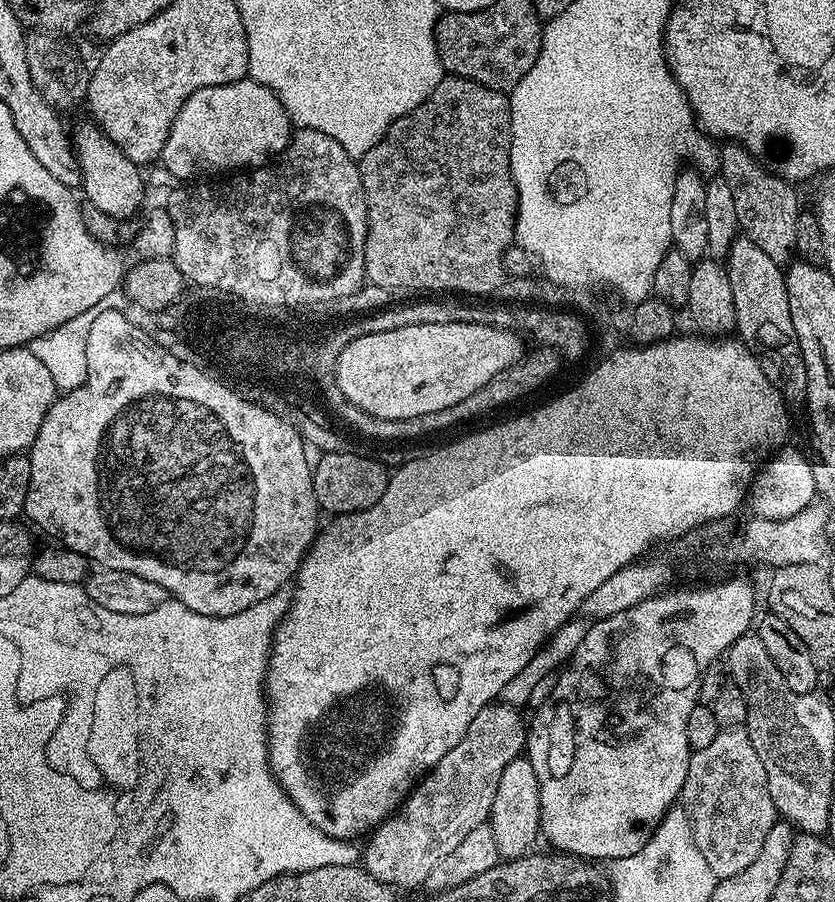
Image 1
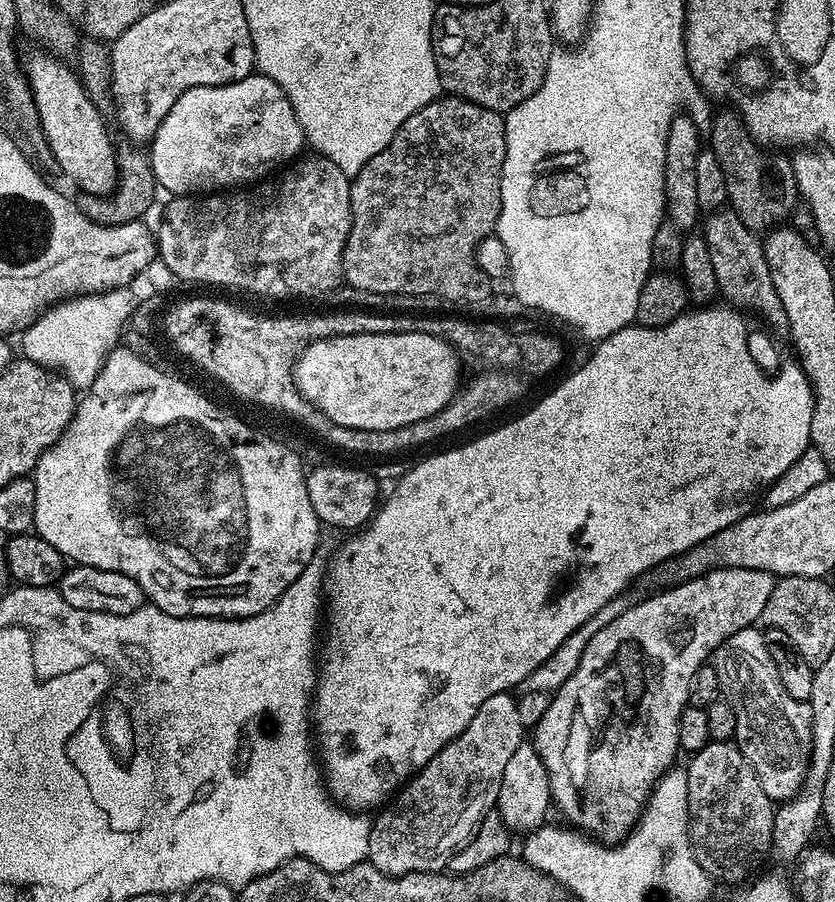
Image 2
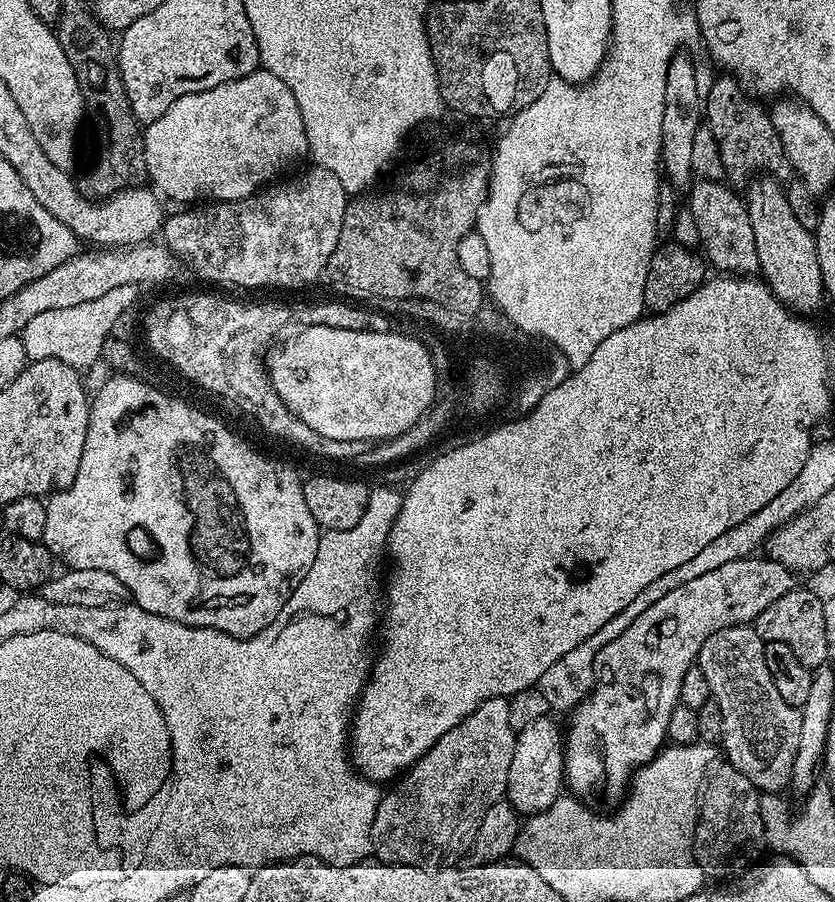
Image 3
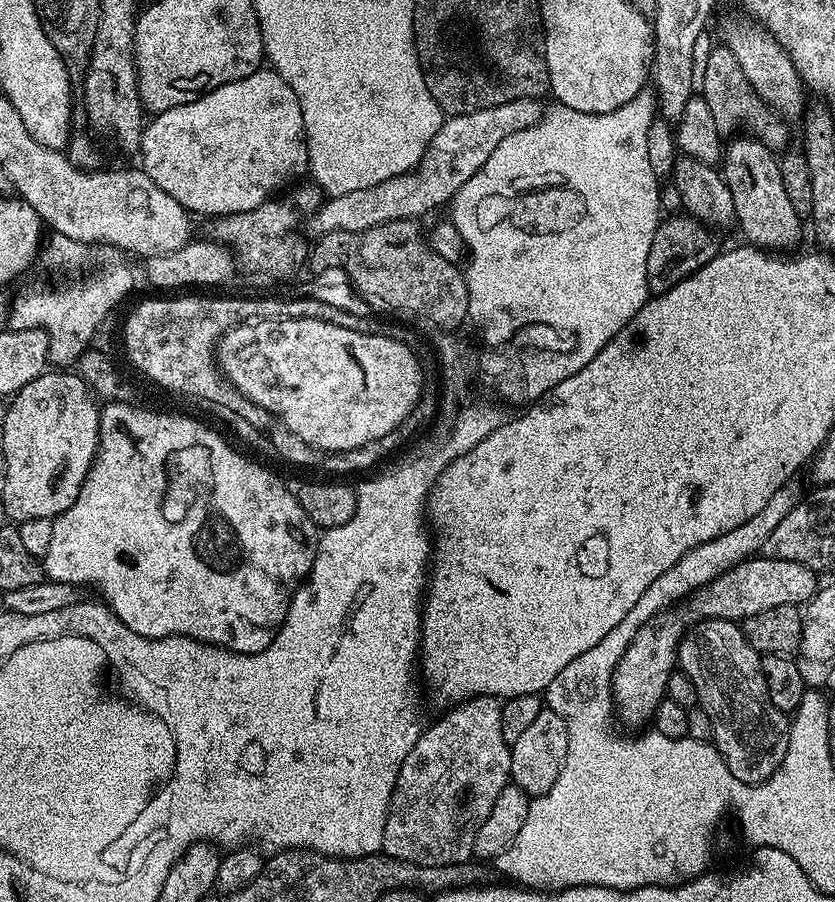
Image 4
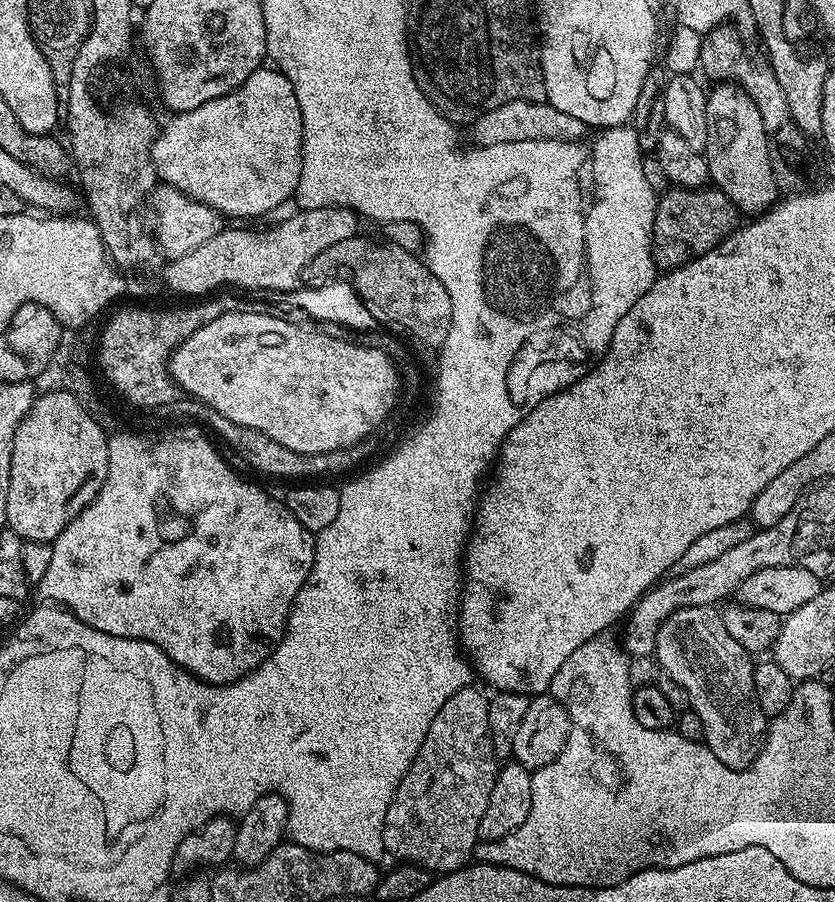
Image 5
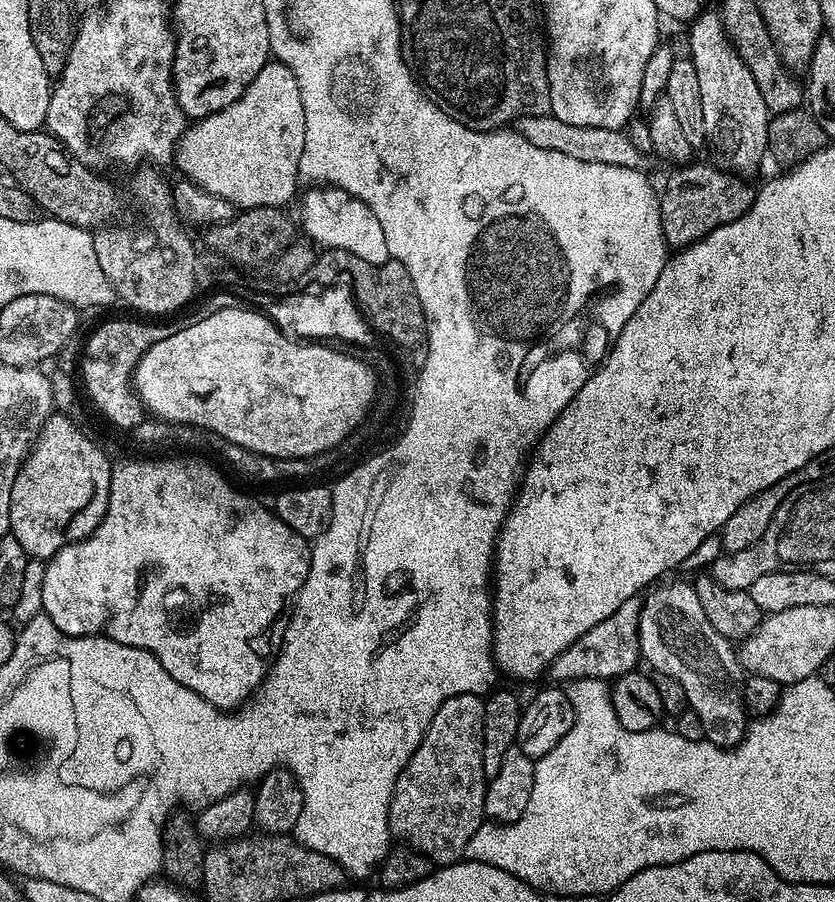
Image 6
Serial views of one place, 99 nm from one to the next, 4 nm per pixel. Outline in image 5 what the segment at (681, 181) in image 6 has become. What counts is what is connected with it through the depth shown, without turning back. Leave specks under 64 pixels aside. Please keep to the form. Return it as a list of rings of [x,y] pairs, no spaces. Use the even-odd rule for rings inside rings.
[[[672,186],[656,201],[652,223],[652,261],[657,269],[680,268],[686,262],[713,251],[738,227],[738,209],[728,195],[715,186],[678,188]]]

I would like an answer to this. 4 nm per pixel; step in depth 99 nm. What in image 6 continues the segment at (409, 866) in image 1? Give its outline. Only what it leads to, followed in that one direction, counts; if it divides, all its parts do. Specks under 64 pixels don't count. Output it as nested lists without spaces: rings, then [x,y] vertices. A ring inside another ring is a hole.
[[[463,692],[454,698],[446,698],[446,702],[442,702],[442,706],[438,706],[438,714],[434,714],[434,718],[430,722],[430,726],[426,730],[426,734],[422,738],[422,742],[418,746],[418,750],[414,750],[414,754],[410,758],[408,765],[404,767],[400,773],[398,782],[394,786],[394,794],[390,802],[390,810],[388,811],[388,831],[393,837],[396,836],[397,841],[403,842],[409,848],[415,848],[423,856],[427,856],[436,866],[447,866],[455,864],[464,856],[466,850],[466,842],[470,842],[470,838],[474,838],[474,834],[479,830],[480,825],[485,823],[484,815],[484,790],[486,787],[486,761],[484,759],[484,700],[481,697]]]

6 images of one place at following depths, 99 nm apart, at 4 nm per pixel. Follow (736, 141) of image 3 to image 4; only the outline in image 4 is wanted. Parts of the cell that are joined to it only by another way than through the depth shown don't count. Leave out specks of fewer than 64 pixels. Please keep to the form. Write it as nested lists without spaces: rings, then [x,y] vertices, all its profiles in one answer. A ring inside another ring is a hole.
[[[727,46],[719,47],[709,50],[704,64],[702,60],[702,75],[698,80],[699,91],[704,97],[706,106],[710,106],[710,114],[714,114],[714,122],[718,122],[721,133],[732,134],[737,131],[736,127],[740,127],[740,130],[762,142],[772,152],[783,153],[789,147],[789,121],[779,116],[762,98],[758,98],[746,74],[742,74],[742,66],[738,66],[738,58],[734,58],[734,54]]]

